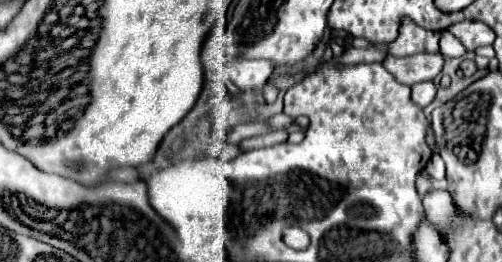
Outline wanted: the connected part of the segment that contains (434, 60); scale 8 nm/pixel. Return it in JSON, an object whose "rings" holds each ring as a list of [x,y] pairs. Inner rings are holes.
{"rings":[[[412,54],[412,56],[388,56],[388,72],[406,86],[434,80],[442,70],[442,54]]]}

